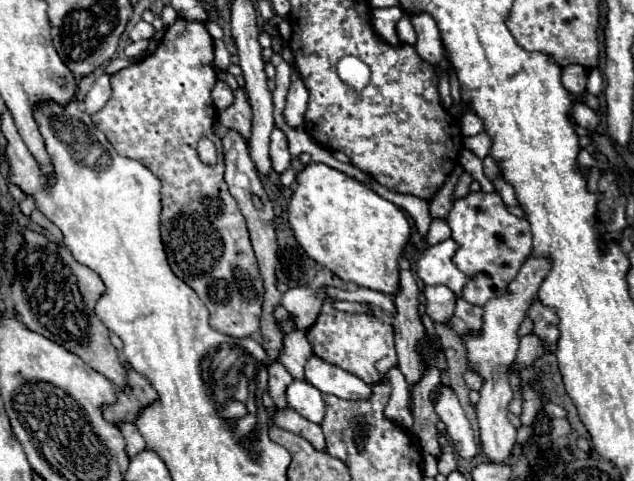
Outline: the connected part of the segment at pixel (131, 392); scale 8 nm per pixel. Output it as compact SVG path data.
M130 368L126 388L118 392L118 402L114 406L104 408L104 418L114 426L122 424L124 420L134 424L140 410L144 406L148 406L148 402L156 402L156 398L158 398L158 394L150 386L150 382L146 378L142 378L136 370Z

